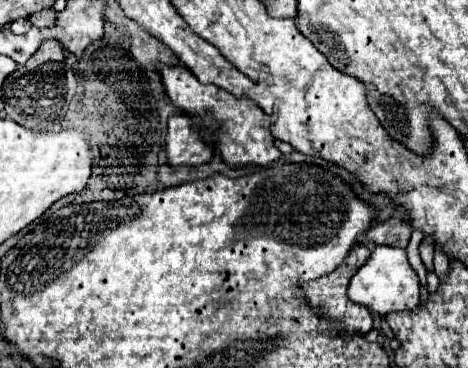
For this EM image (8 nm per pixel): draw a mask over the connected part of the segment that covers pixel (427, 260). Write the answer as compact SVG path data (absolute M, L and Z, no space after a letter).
M431 237L423 239L421 241L421 247L419 247L419 253L421 253L421 261L425 265L427 271L433 271L433 251L435 251L435 243Z

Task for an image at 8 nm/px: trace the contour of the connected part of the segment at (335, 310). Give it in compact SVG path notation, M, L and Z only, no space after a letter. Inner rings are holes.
M355 245L355 247L351 249L351 253L345 257L343 265L339 265L333 273L323 275L323 277L319 277L319 279L315 279L315 281L305 283L305 295L307 295L309 305L315 307L315 309L327 311L335 321L339 321L341 325L345 325L347 335L351 335L351 333L355 333L355 331L369 333L369 331L373 329L371 311L369 311L367 307L363 307L363 305L357 305L357 303L349 301L349 297L347 297L347 285L349 285L351 277L353 277L353 275L359 271L359 267L369 259L369 255L371 255L371 251L369 251L365 245Z

